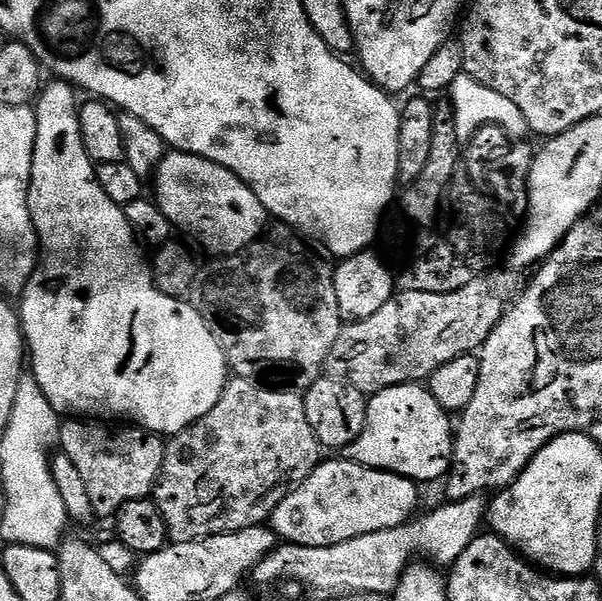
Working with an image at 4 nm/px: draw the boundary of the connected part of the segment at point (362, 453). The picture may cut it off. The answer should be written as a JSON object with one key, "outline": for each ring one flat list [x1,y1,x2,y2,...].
{"outline":[[404,383,376,391,368,400,367,420,364,422,363,431,351,445,342,448,341,457,364,467,379,468,380,471,407,476,416,483,442,480,452,466,455,429,450,414,435,401,429,389,422,384]]}

